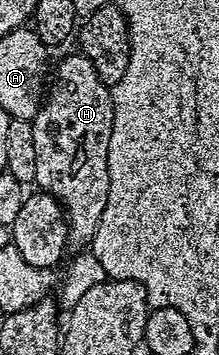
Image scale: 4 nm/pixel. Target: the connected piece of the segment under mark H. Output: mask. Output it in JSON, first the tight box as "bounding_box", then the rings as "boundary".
{"bounding_box":[32,54,114,250],"boundary":[[[81,54],[75,56],[66,56],[58,64],[58,69],[53,69],[52,80],[54,76],[54,85],[49,85],[48,91],[45,93],[41,108],[34,115],[32,121],[32,138],[36,141],[36,178],[34,184],[41,191],[46,192],[49,196],[58,199],[58,203],[62,205],[66,212],[66,225],[70,231],[69,247],[74,250],[82,250],[87,246],[93,245],[94,235],[96,234],[96,226],[100,226],[100,217],[104,215],[104,206],[108,206],[108,142],[112,138],[112,118],[114,117],[114,103],[110,97],[111,89],[102,81],[100,74],[96,74],[96,66],[92,66],[92,62],[88,62],[88,58]]]}

